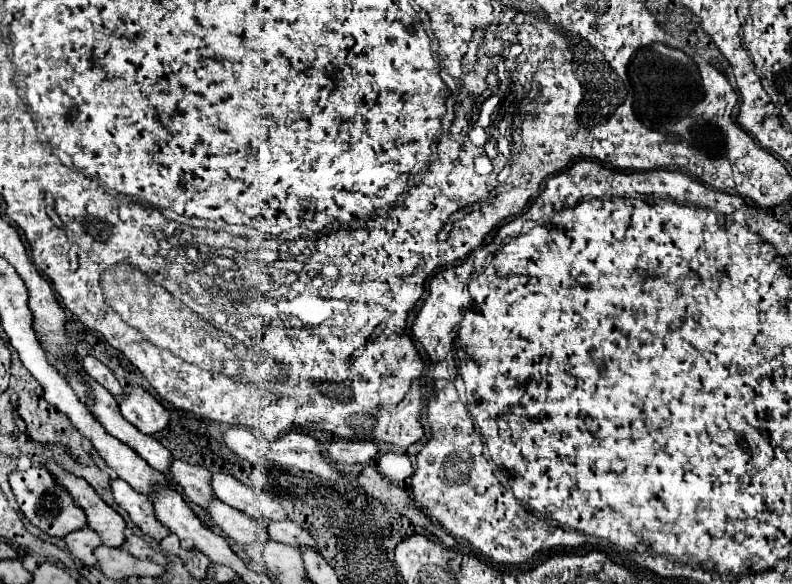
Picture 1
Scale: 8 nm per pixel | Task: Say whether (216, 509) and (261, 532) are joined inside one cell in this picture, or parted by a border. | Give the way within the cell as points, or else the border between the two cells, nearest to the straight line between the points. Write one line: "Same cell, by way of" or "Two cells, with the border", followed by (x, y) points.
Same cell, by way of (239, 521)

